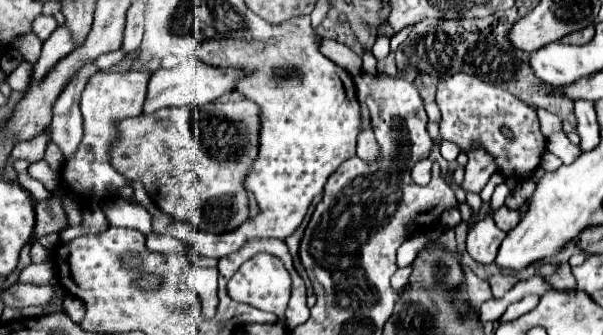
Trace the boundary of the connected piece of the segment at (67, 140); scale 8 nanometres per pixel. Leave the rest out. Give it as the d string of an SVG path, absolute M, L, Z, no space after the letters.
M89 63L89 67L83 67L77 73L77 79L73 79L69 87L65 87L65 93L53 105L53 121L49 127L51 141L59 145L65 157L73 155L73 151L81 141L83 125L81 125L81 113L79 113L79 97L93 73L97 73L97 67L93 63Z

